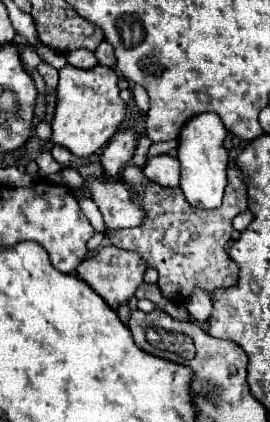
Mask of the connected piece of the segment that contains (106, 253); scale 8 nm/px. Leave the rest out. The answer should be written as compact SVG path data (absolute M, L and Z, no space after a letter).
M102 247L96 255L82 261L76 271L82 281L86 281L112 309L116 309L120 303L134 297L134 291L142 283L142 275L146 269L148 269L148 265L144 263L144 259L138 253L122 251L118 247Z

